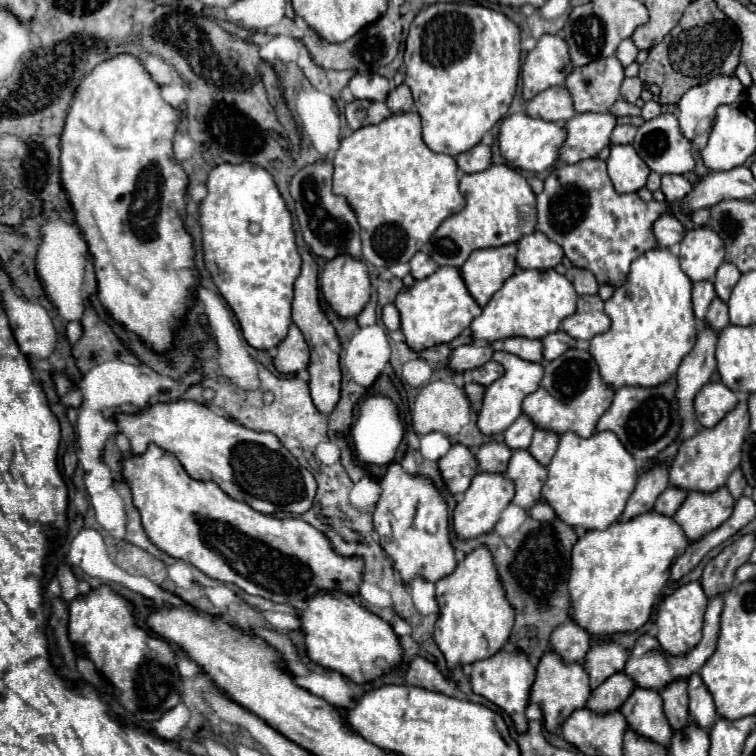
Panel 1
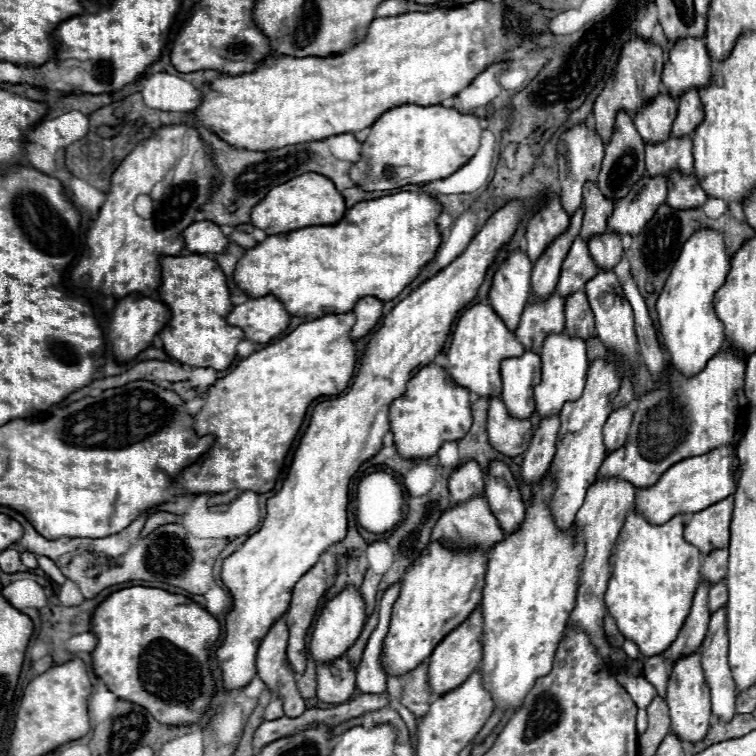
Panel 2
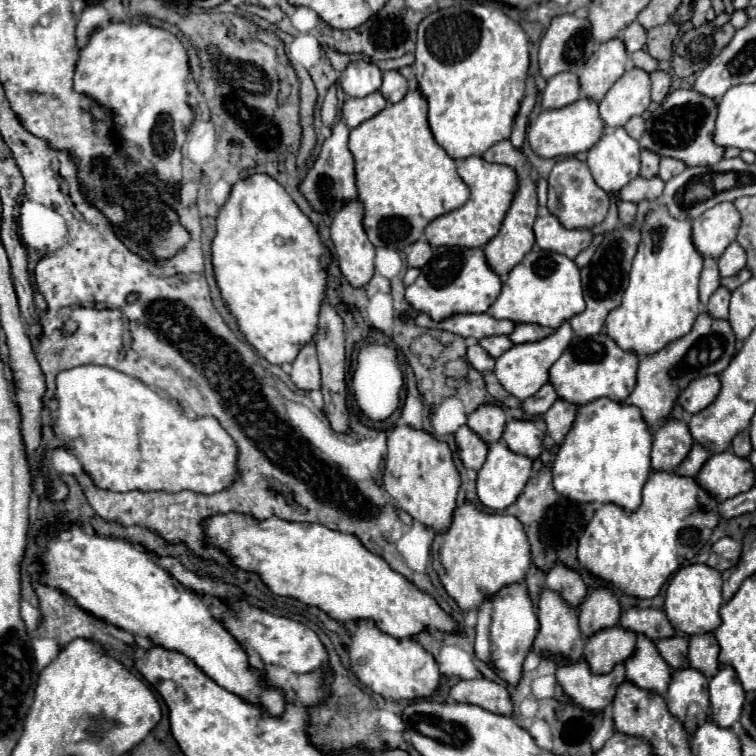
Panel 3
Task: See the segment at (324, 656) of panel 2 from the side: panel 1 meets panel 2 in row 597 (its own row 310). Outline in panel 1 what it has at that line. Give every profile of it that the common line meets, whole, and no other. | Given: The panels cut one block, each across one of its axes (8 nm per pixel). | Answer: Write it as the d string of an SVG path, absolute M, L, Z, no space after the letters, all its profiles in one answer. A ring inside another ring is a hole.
M340 254L326 262L320 286L324 298L340 316L358 316L370 300L368 266L364 260Z

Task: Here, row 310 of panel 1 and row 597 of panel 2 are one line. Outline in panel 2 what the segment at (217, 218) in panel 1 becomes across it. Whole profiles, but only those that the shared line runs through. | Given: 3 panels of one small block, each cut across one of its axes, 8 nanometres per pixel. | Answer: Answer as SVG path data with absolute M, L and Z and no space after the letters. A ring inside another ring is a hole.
M510 200L500 208L456 260L392 308L366 346L350 392L314 408L282 490L266 502L262 528L222 564L222 582L234 598L234 608L226 616L226 640L216 652L228 690L250 684L256 676L256 648L270 626L288 610L292 584L316 564L320 552L346 536L348 484L358 468L380 452L382 438L390 430L390 402L404 394L406 382L416 370L440 354L458 312L478 296L488 268L530 210L532 204L526 200Z

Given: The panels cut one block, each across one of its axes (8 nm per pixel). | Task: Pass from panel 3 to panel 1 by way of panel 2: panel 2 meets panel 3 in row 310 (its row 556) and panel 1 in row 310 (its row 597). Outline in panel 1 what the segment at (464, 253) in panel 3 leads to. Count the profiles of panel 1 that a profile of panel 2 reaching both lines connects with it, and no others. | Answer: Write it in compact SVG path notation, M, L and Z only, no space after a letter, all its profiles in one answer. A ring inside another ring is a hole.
M440 266L432 276L416 280L410 288L402 288L394 304L402 318L402 332L406 336L406 344L414 350L424 350L454 340L482 312L478 302L470 296L460 268L452 266Z

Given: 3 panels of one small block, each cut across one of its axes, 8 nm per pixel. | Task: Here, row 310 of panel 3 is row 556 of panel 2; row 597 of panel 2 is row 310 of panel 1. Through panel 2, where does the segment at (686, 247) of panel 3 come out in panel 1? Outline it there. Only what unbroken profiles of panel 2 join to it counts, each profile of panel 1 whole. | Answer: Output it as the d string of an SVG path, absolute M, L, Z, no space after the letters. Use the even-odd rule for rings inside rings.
M652 248L632 262L626 282L616 288L612 298L606 302L606 314L612 326L604 334L596 334L590 340L590 354L600 366L600 374L612 388L620 386L658 386L670 380L682 358L692 350L696 342L696 316L692 316L692 280L680 268L680 260L670 248Z

